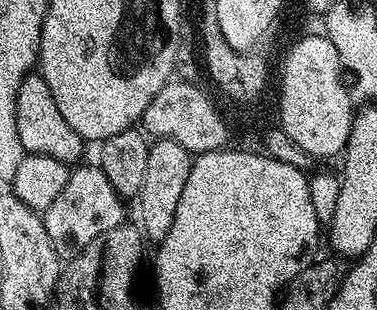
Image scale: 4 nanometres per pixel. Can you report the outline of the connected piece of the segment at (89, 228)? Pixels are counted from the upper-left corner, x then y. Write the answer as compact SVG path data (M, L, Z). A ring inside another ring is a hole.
M81 166L71 169L68 184L64 184L64 192L60 192L60 196L56 196L56 200L52 200L52 204L48 204L42 214L44 228L48 228L48 237L62 256L82 251L109 229L121 227L124 222L123 199L118 197L116 188L108 184L108 176L104 176L101 166Z

